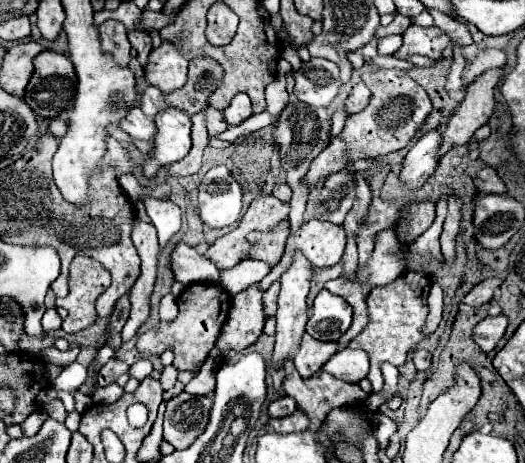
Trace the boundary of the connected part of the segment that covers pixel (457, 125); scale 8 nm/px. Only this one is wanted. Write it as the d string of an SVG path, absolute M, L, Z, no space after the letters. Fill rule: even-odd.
M503 67L491 69L479 75L471 85L467 85L463 103L457 107L457 111L445 125L443 143L451 143L453 147L465 145L481 125L489 123L495 109L493 87L501 77L503 77Z

